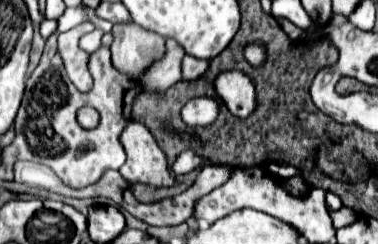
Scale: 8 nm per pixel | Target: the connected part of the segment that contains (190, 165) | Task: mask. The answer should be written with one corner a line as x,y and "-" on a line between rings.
186,149
186,151
182,151
182,153
176,157
176,161
174,161
174,165
172,165
172,171
174,171
176,175
186,175
186,173
192,173
194,169
200,169
200,167
206,167
206,165
218,165
218,163
212,163
212,161
196,155
194,151

